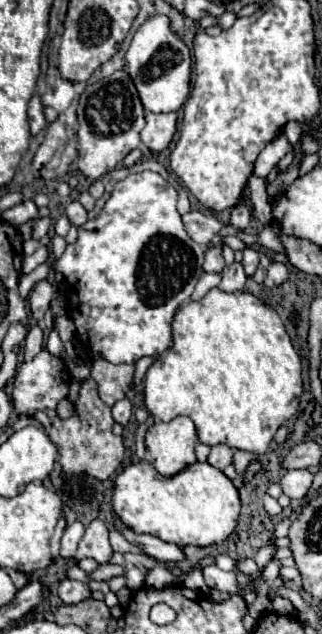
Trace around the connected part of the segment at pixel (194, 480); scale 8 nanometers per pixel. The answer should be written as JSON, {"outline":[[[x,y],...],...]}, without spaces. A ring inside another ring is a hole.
{"outline":[[[149,461],[125,467],[113,481],[115,515],[135,533],[149,533],[179,547],[221,545],[235,529],[241,511],[233,483],[209,463],[193,463],[173,477],[163,477]]]}

